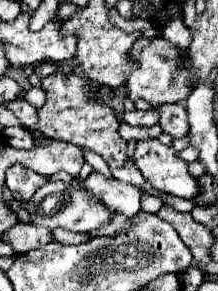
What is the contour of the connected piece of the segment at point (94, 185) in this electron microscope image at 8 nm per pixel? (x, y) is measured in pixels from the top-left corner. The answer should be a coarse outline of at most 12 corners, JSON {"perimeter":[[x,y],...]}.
{"perimeter":[[97,170],[83,186],[111,210],[141,210],[143,186],[105,178]]}

